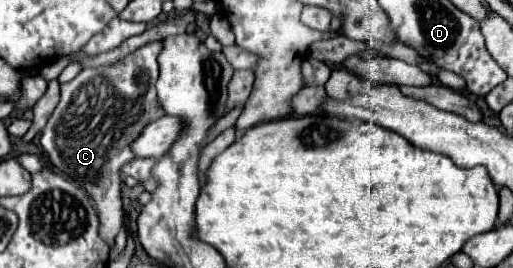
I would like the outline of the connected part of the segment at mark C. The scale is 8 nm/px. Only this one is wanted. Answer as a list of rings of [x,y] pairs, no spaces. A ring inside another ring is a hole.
[[[148,43],[114,67],[100,71],[102,79],[96,79],[96,73],[78,73],[70,83],[62,85],[60,103],[52,111],[42,131],[40,143],[50,163],[74,179],[90,195],[100,215],[100,237],[104,237],[110,245],[114,243],[124,219],[120,199],[120,169],[134,159],[130,143],[148,123],[156,121],[164,113],[158,105],[154,89],[158,79],[156,59],[160,51],[162,43]],[[110,179],[114,179],[114,183],[108,183]]]

